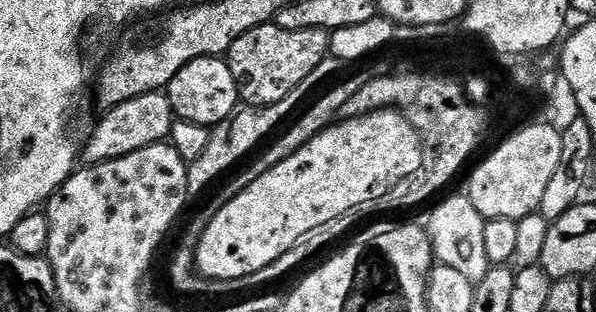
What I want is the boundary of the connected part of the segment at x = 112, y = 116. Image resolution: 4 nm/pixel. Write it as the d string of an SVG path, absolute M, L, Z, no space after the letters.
M157 92L134 96L134 100L126 100L103 115L104 119L96 126L96 131L88 138L89 163L109 162L122 156L130 156L130 152L138 152L147 146L165 141L172 133L174 115L167 93Z

